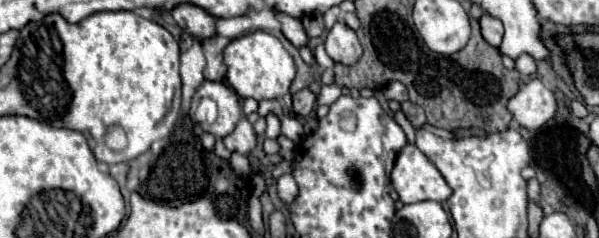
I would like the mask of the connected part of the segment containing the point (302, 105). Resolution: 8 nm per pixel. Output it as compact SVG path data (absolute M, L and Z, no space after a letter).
M310 89L298 91L298 93L292 97L292 111L294 111L298 117L308 117L308 115L314 111L314 105L316 105L316 93L312 93Z

